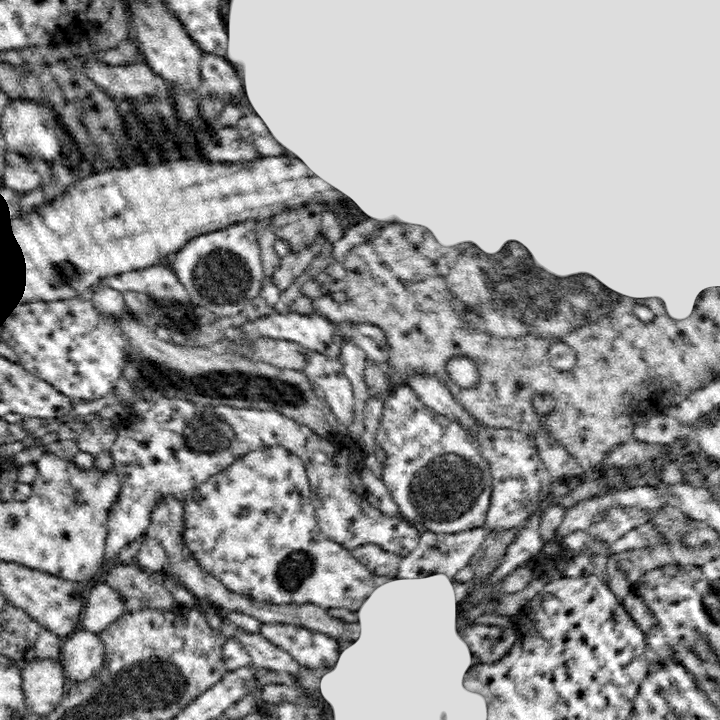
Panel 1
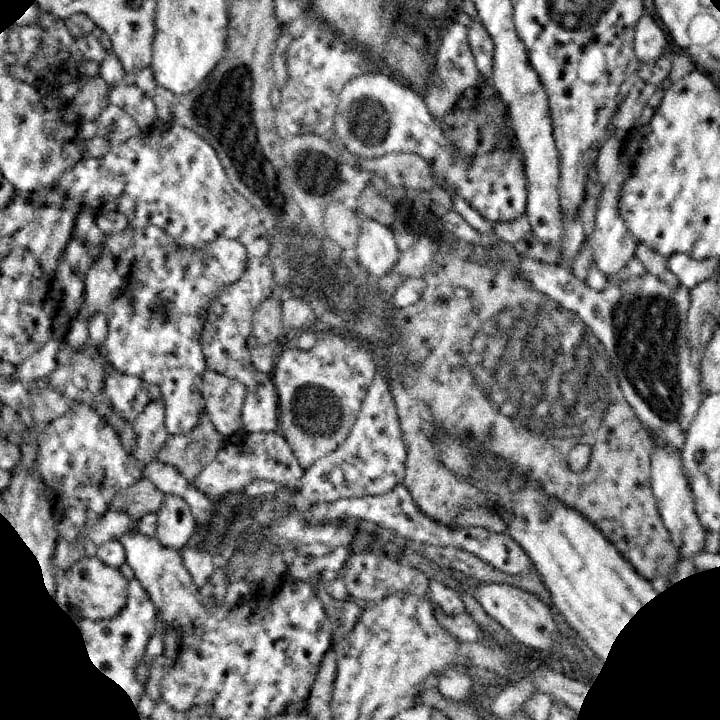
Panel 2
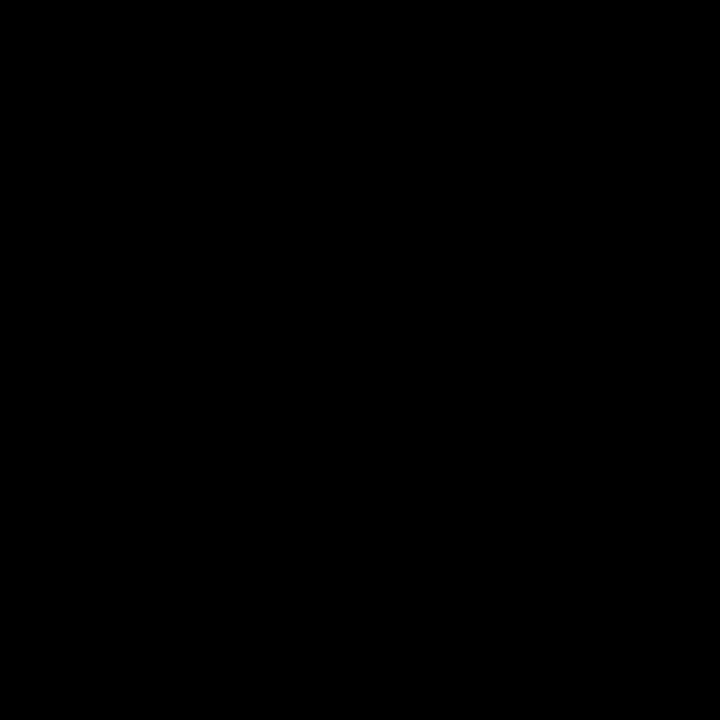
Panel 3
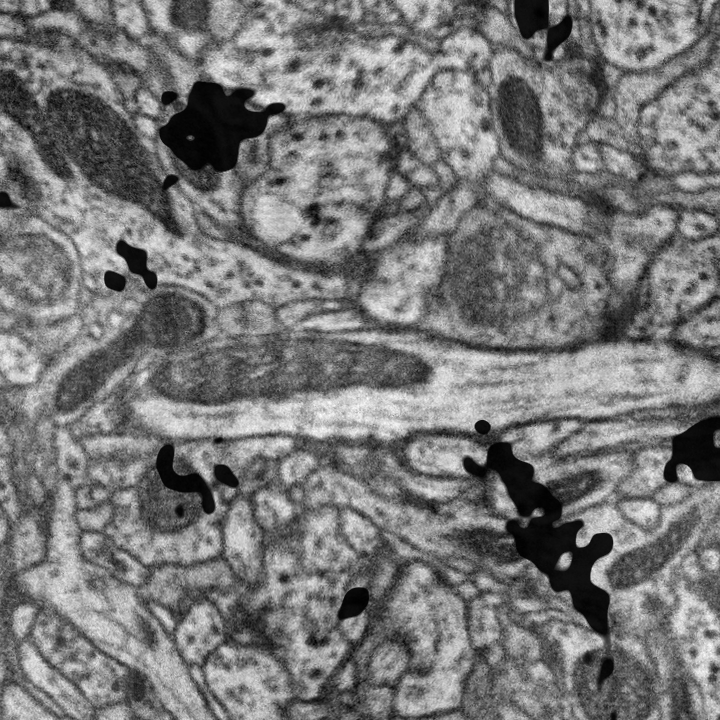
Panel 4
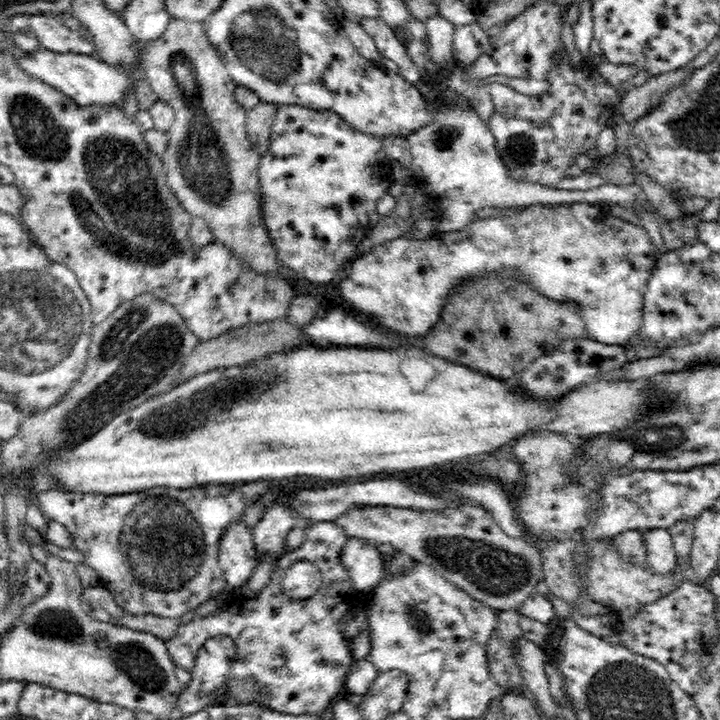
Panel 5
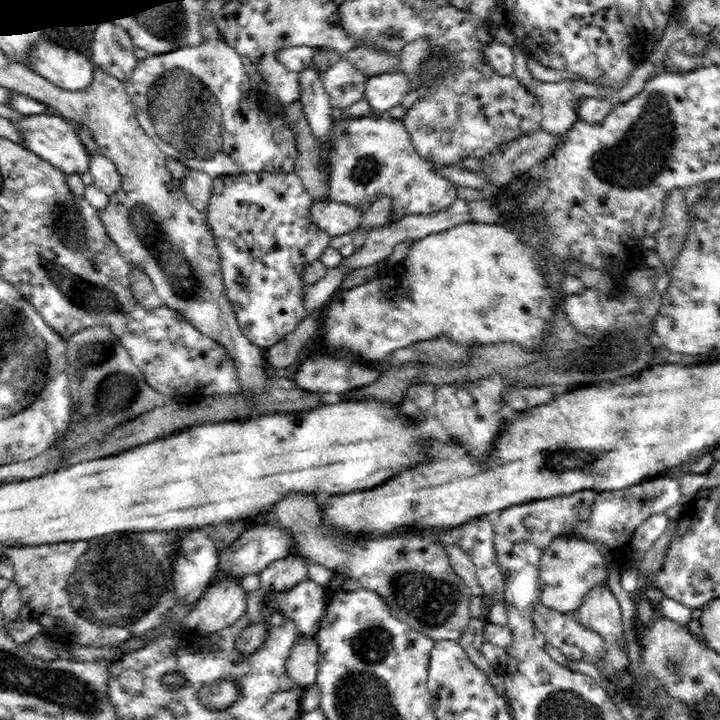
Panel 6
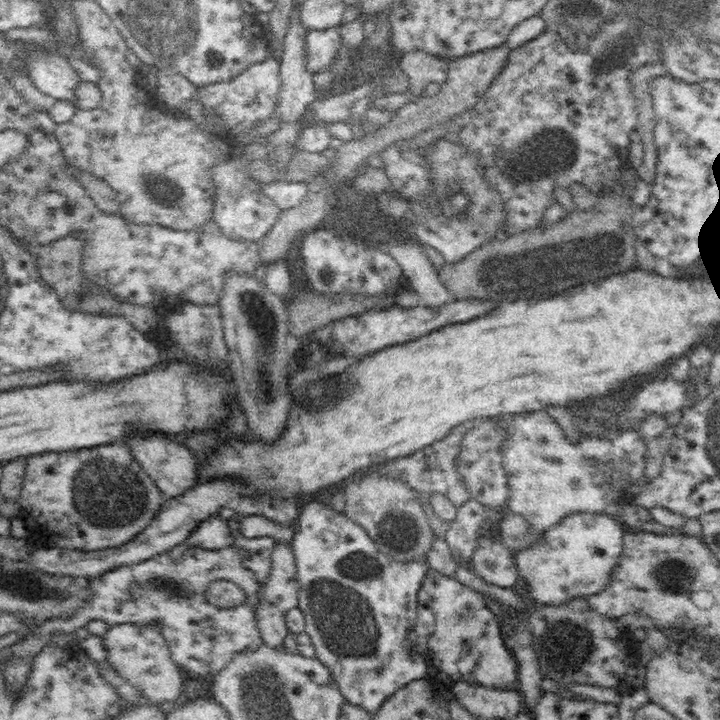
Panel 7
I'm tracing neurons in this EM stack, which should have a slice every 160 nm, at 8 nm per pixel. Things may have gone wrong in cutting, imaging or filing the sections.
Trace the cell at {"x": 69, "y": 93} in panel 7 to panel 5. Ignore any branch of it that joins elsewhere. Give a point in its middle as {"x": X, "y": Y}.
{"x": 82, "y": 77}

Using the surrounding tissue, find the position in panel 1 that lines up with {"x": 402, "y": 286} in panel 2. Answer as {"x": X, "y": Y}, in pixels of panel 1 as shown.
{"x": 375, "y": 334}

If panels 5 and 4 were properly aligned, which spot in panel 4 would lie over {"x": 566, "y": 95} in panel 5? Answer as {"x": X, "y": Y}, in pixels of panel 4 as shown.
{"x": 559, "y": 55}

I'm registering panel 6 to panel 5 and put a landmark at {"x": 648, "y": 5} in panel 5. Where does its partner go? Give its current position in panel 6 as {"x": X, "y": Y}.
{"x": 576, "y": 39}

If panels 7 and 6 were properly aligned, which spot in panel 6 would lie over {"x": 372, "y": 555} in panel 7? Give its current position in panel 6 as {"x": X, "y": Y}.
{"x": 391, "y": 624}

